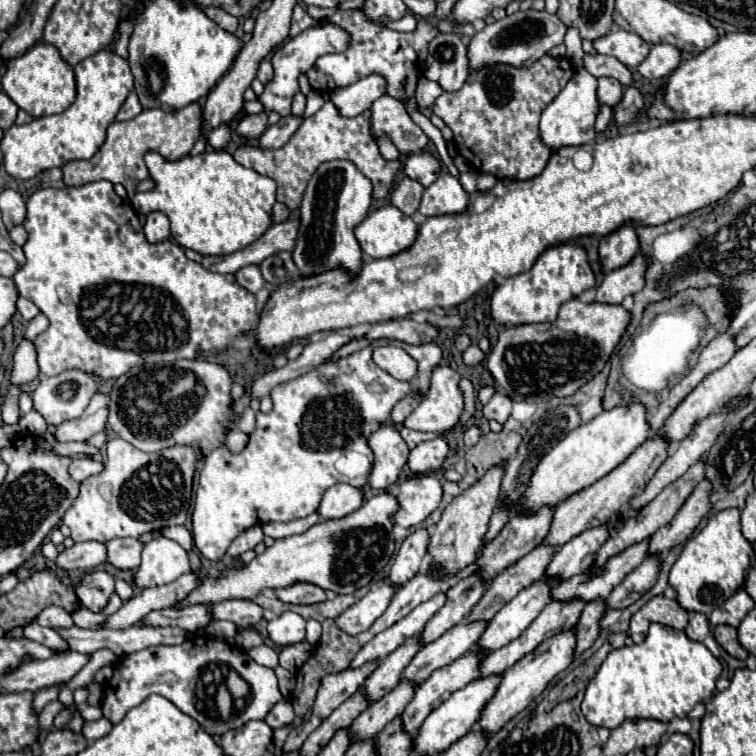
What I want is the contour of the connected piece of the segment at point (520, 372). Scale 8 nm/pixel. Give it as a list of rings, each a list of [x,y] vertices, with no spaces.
[[[570,299],[560,307],[554,323],[524,323],[502,329],[486,357],[486,367],[496,387],[512,401],[540,403],[552,397],[568,397],[602,371],[628,323],[630,313],[620,305]]]

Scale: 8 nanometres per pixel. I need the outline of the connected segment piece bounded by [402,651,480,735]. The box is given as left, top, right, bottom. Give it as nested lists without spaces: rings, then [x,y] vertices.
[[[468,651],[454,663],[434,671],[428,681],[424,681],[412,701],[402,711],[402,729],[408,735],[414,735],[422,721],[438,707],[442,705],[454,691],[466,687],[470,681],[478,679],[478,659],[476,651]]]

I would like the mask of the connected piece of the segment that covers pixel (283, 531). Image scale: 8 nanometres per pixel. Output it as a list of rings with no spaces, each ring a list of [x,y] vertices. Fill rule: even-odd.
[[[312,513],[310,517],[298,519],[298,521],[288,521],[288,523],[266,523],[262,525],[262,531],[266,535],[270,535],[272,539],[282,539],[282,537],[290,537],[294,533],[304,533],[306,529],[310,529],[312,525],[318,523],[318,515]]]

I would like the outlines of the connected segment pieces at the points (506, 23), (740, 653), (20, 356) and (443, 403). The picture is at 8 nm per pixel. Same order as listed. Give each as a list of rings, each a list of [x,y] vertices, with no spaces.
[[[518,11],[514,15],[508,15],[500,21],[494,21],[492,25],[486,25],[482,31],[478,31],[470,45],[468,45],[468,63],[472,71],[482,71],[484,67],[502,63],[512,67],[530,67],[536,63],[542,55],[548,53],[554,45],[564,41],[566,25],[558,21],[556,15],[550,15],[548,11]]]
[[[716,625],[712,629],[712,635],[714,639],[718,641],[718,645],[732,657],[736,659],[746,659],[748,657],[748,651],[738,643],[738,637],[736,637],[736,629],[730,627],[730,625]]]
[[[22,341],[14,355],[14,371],[12,371],[12,383],[30,383],[38,377],[38,363],[34,345],[30,341]]]
[[[436,367],[432,385],[422,403],[406,417],[404,425],[414,431],[442,435],[454,429],[464,411],[464,393],[458,387],[460,373],[452,367]]]

